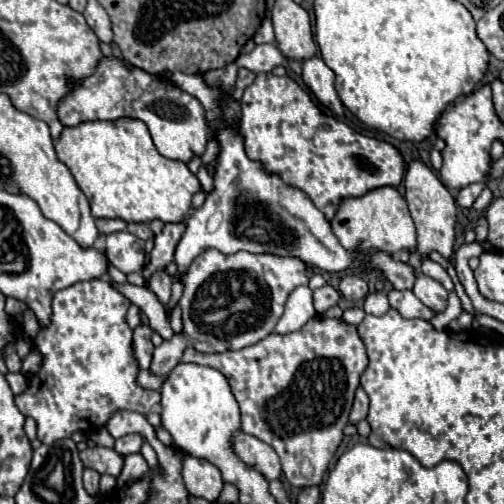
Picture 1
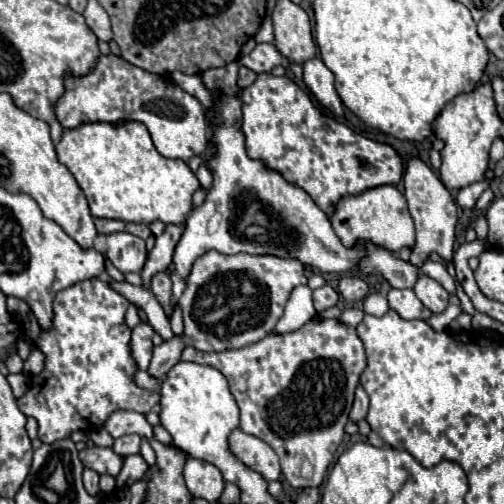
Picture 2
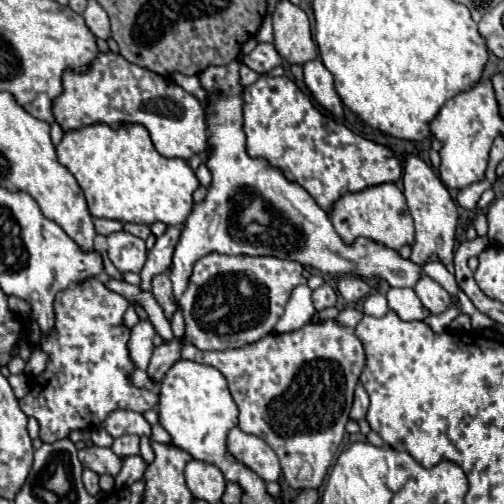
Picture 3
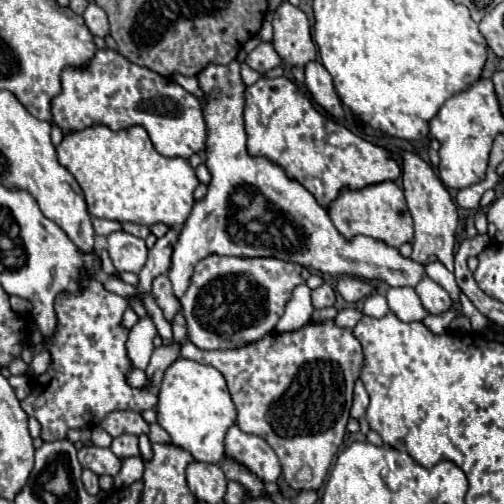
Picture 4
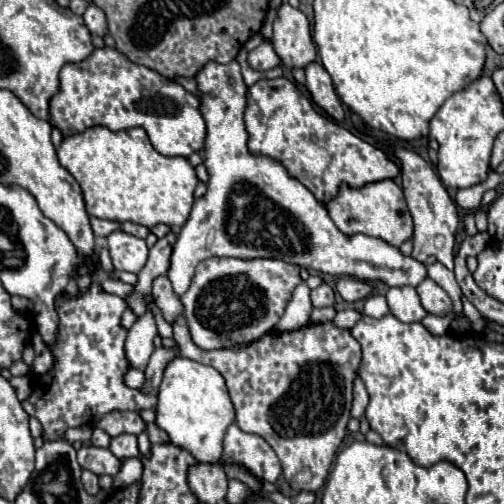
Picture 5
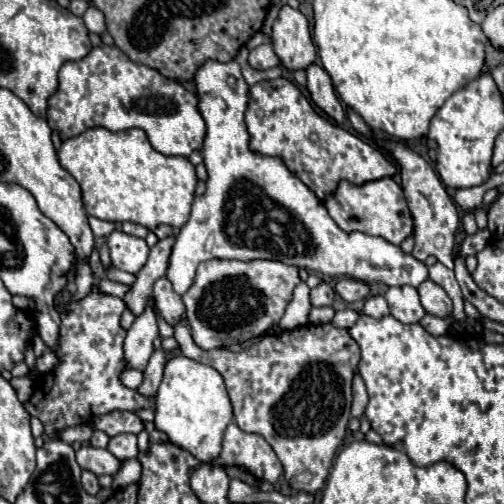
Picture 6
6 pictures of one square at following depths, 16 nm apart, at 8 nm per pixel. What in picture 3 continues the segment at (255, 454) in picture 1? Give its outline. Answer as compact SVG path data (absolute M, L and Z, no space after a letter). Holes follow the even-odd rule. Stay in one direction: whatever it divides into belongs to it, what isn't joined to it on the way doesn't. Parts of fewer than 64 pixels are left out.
M234 426L228 432L226 450L230 456L234 456L244 466L248 466L266 482L274 482L282 474L276 452L262 438L246 434L238 426Z

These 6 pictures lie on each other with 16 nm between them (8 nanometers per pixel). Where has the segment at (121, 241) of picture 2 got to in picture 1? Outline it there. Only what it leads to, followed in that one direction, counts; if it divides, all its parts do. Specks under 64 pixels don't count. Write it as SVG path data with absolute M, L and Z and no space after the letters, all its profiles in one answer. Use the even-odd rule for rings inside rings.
M114 232L106 236L106 258L124 274L140 272L146 262L144 240L130 232Z

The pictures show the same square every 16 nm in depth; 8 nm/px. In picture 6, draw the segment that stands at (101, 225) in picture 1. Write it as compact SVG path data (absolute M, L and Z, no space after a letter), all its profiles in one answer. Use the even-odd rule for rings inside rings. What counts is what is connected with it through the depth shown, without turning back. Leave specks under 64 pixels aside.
M88 216L88 224L90 224L90 228L92 228L92 232L94 232L94 236L96 236L96 238L108 236L108 234L116 228L112 222L98 220L98 218L94 218L94 216Z

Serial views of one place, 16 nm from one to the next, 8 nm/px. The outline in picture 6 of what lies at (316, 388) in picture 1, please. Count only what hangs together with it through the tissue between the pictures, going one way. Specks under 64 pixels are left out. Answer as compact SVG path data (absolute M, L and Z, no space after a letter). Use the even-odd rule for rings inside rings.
M182 318L180 324L174 326L176 334L174 338L180 344L180 352L196 362L202 362L206 366L212 366L226 382L228 396L234 410L234 422L244 430L252 434L260 434L266 438L266 442L274 448L276 456L280 458L284 466L284 476L288 484L298 492L316 494L330 472L330 466L334 462L336 450L346 434L348 422L350 422L350 404L352 404L352 376L354 368L360 360L360 348L350 338L348 330L336 328L330 322L328 324L306 324L302 328L280 332L280 334L268 334L262 342L240 350L230 352L226 348L216 350L202 350L192 340L192 334L188 332L188 324Z

